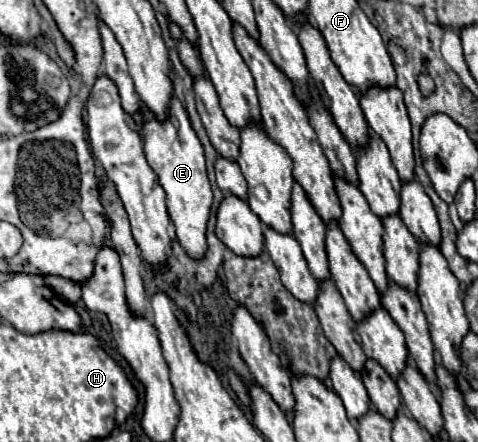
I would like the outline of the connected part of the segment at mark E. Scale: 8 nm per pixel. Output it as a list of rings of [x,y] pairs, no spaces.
[[[177,98],[171,100],[169,118],[165,122],[159,122],[145,108],[141,108],[141,112],[145,116],[145,126],[143,126],[145,156],[147,156],[149,166],[157,174],[159,184],[163,186],[163,190],[167,194],[167,212],[169,212],[169,218],[173,220],[177,240],[189,258],[201,260],[207,252],[205,232],[207,232],[207,220],[209,220],[211,202],[213,202],[211,184],[209,184],[207,172],[205,172],[203,146],[191,128],[187,112],[183,110],[183,106]]]

